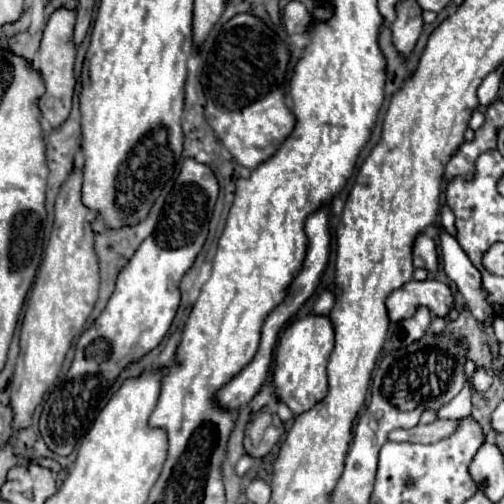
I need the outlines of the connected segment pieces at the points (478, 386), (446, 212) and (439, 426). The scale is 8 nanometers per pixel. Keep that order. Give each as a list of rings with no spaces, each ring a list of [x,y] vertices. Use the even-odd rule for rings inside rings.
[[[477,370],[475,372],[475,378],[473,378],[475,390],[487,390],[491,384],[493,384],[493,378],[491,378],[489,372],[485,372],[485,370]]]
[[[443,206],[443,210],[441,210],[441,222],[443,222],[443,228],[447,230],[447,234],[451,234],[451,236],[457,234],[457,230],[455,230],[455,216],[453,216],[453,212],[451,212],[449,206]]]
[[[435,420],[431,424],[417,424],[409,430],[393,430],[389,432],[391,442],[419,442],[419,444],[433,444],[449,434],[453,434],[457,420]]]

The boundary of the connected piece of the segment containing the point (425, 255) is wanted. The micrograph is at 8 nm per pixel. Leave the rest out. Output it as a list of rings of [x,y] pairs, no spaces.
[[[419,234],[415,240],[413,248],[413,264],[415,268],[423,268],[429,274],[433,274],[439,266],[439,254],[437,254],[437,244],[433,242],[431,236]]]

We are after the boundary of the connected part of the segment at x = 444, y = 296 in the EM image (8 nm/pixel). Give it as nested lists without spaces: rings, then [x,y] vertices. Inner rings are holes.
[[[427,278],[423,282],[411,280],[387,298],[391,322],[411,318],[417,312],[417,306],[425,306],[433,316],[445,318],[455,306],[455,296],[447,284]]]

